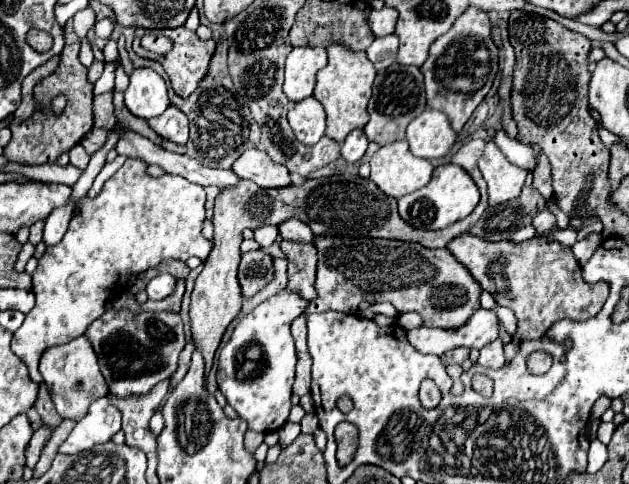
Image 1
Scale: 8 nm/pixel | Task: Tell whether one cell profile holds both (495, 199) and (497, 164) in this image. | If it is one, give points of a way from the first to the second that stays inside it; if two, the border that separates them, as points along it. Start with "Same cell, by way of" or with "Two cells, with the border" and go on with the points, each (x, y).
Same cell, by way of (502, 182)

